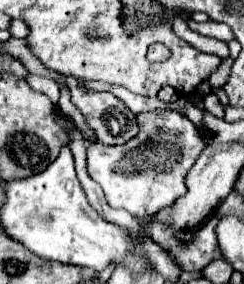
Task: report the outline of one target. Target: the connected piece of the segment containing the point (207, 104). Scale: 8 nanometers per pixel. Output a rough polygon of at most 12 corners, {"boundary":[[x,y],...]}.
{"boundary":[[216,94],[204,96],[204,108],[224,118],[224,108]]}

